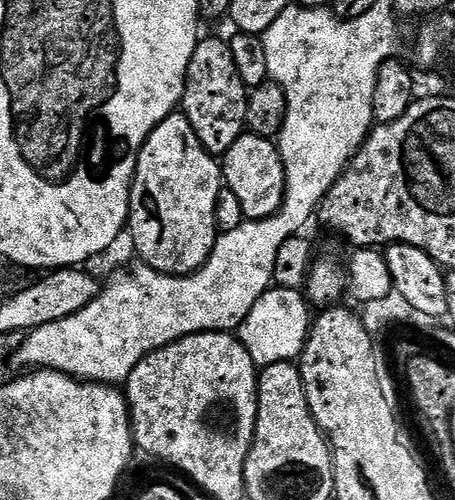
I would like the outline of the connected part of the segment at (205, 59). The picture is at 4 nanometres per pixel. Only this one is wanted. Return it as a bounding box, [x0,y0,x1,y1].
[182,39,246,154]

